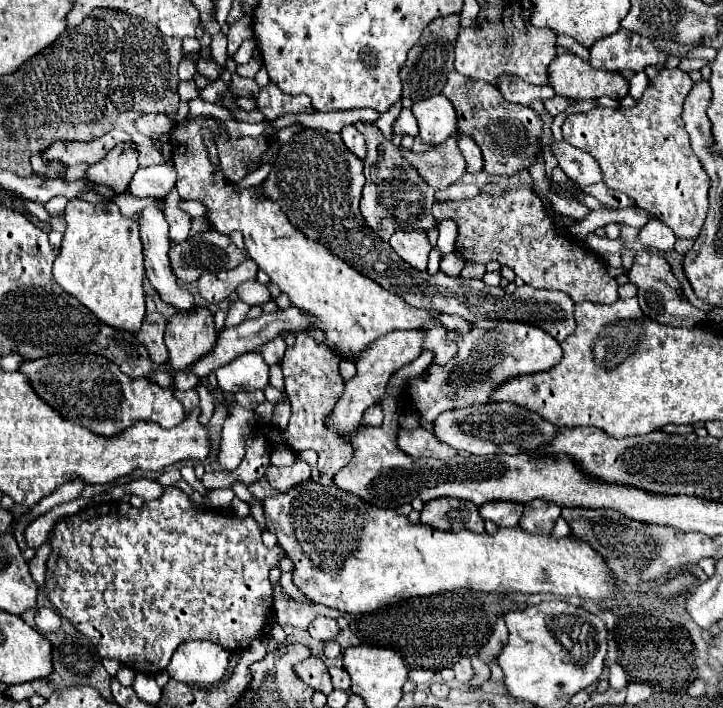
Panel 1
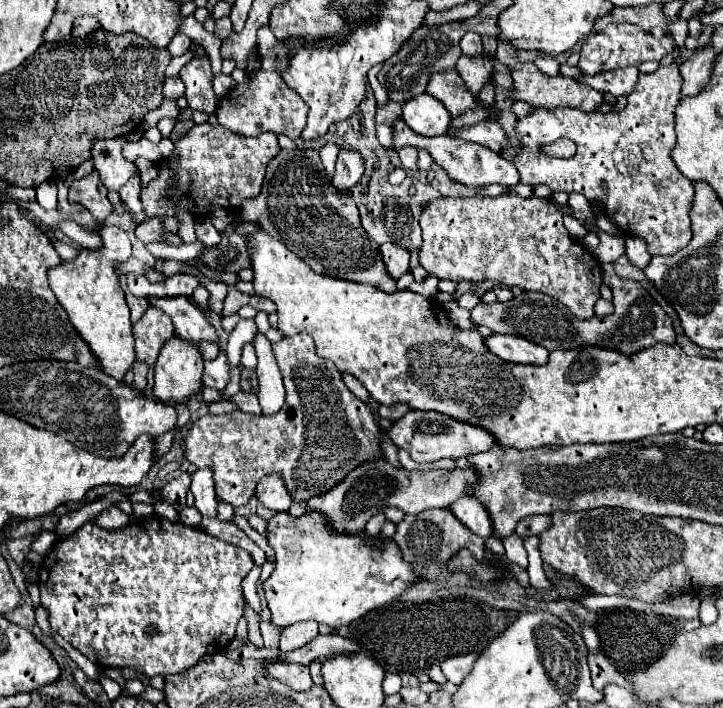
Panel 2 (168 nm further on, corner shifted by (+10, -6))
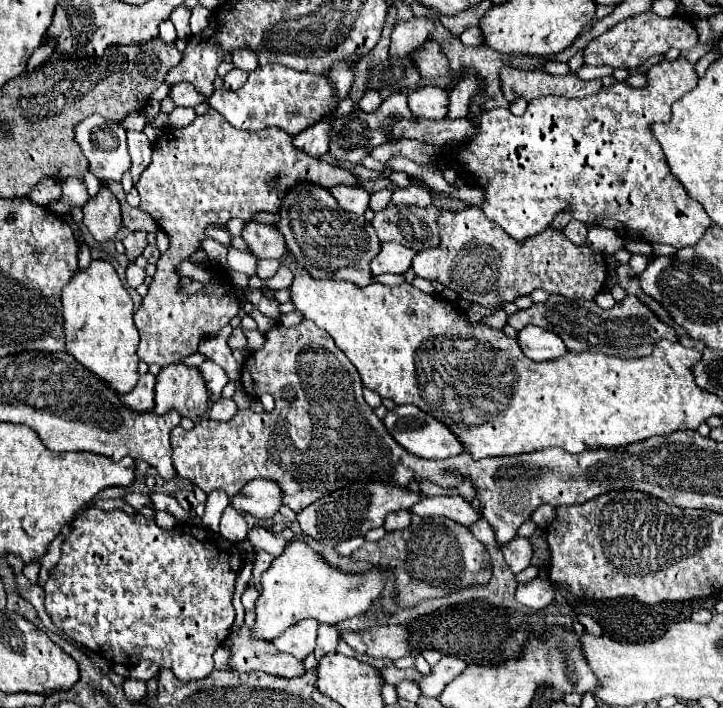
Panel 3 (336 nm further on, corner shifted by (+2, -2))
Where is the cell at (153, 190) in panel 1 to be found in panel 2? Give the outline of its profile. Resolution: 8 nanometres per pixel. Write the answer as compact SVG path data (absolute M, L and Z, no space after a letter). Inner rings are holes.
M123 136L117 138L95 138L91 146L91 160L93 168L99 174L103 186L107 190L119 190L137 166L123 156L119 156L119 142L127 142Z

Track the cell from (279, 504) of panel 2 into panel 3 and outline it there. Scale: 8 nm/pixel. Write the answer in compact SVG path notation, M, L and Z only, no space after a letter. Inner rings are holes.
M253 480L245 486L241 494L231 498L231 506L239 512L249 512L259 520L269 520L283 506L281 502L281 486L273 480Z

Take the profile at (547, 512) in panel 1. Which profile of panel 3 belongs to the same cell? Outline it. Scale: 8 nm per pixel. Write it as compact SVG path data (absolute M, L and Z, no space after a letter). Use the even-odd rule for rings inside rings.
M549 504L539 506L539 508L533 512L533 516L531 516L531 520L533 520L539 528L549 526L549 522L553 522L553 518L555 518L555 508L549 506Z

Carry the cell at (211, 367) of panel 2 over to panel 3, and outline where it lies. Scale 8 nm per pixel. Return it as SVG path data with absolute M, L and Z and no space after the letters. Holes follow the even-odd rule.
M205 360L201 366L199 366L201 374L205 376L205 384L207 384L207 390L213 392L213 394L221 394L221 390L225 388L225 384L229 382L229 376L225 374L225 370L221 370L221 366L217 366L215 362L209 362Z

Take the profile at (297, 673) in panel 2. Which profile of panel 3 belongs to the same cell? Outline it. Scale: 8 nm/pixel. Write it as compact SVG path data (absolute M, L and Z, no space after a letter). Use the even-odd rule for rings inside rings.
M243 624L239 632L229 634L231 640L231 668L239 672L247 670L263 670L267 674L295 678L305 674L305 666L301 660L291 654L279 652L271 642L257 640L249 634L249 628Z

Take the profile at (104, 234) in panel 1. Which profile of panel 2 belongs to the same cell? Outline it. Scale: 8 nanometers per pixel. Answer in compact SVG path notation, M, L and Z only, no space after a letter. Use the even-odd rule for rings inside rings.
M101 226L99 230L103 238L103 248L99 250L81 250L73 262L63 262L49 270L49 286L69 316L69 322L77 330L77 334L87 342L93 352L99 368L123 380L125 372L135 362L133 358L133 334L129 320L129 306L125 302L125 294L119 286L119 278L115 274L117 262L125 262L131 256L131 242L125 230L119 226Z

